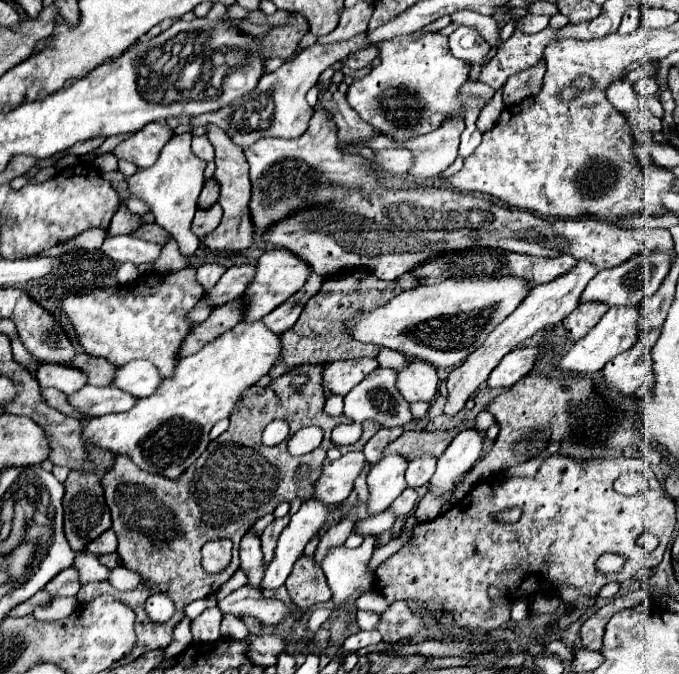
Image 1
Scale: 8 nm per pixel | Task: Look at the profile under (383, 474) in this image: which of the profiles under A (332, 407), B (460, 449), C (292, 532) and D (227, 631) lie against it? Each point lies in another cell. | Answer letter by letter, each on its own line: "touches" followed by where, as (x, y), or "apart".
A: apart
B: apart
C: apart
D: apart

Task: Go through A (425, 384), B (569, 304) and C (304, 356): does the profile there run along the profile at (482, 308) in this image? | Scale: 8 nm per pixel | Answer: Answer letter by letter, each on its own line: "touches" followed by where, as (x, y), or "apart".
A: touches (425, 361)
B: touches (492, 331)
C: touches (372, 311)

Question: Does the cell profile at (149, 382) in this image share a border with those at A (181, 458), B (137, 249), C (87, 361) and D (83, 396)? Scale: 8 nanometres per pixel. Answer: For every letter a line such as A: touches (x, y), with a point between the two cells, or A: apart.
A: touches (153, 392)
B: apart
C: touches (115, 374)
D: touches (125, 390)

